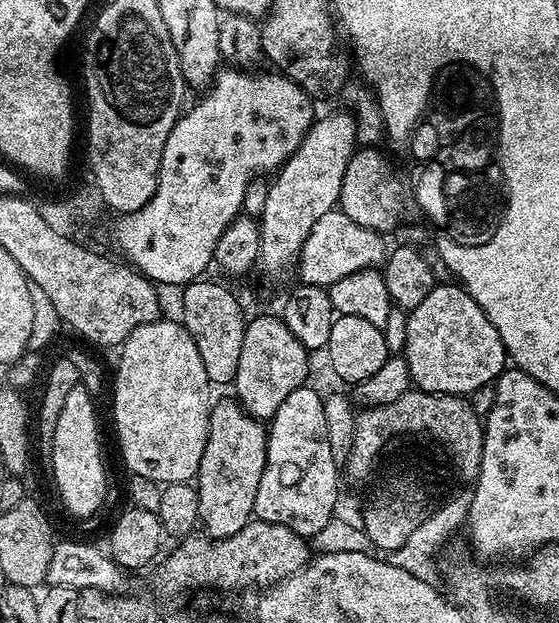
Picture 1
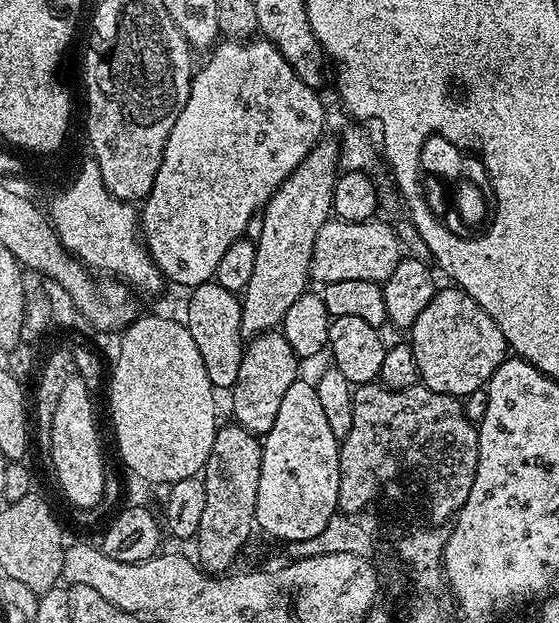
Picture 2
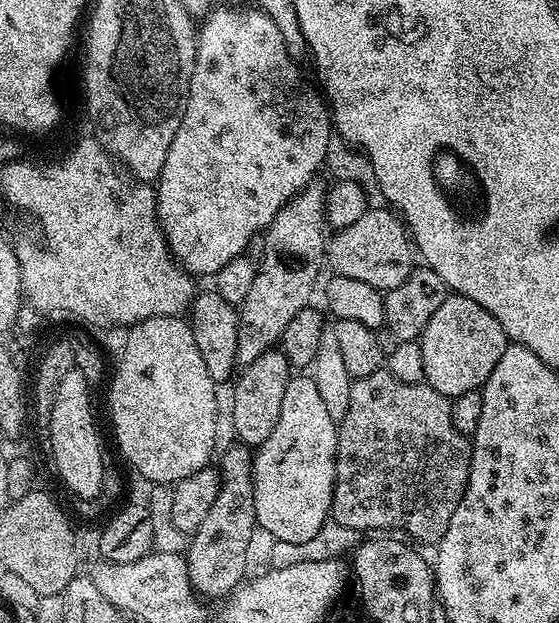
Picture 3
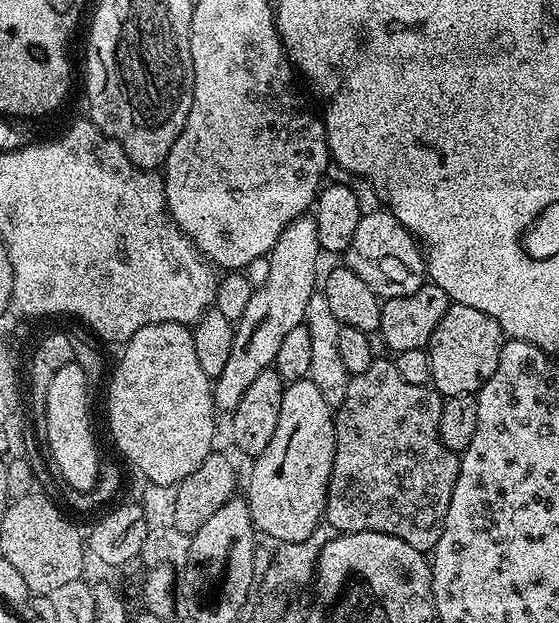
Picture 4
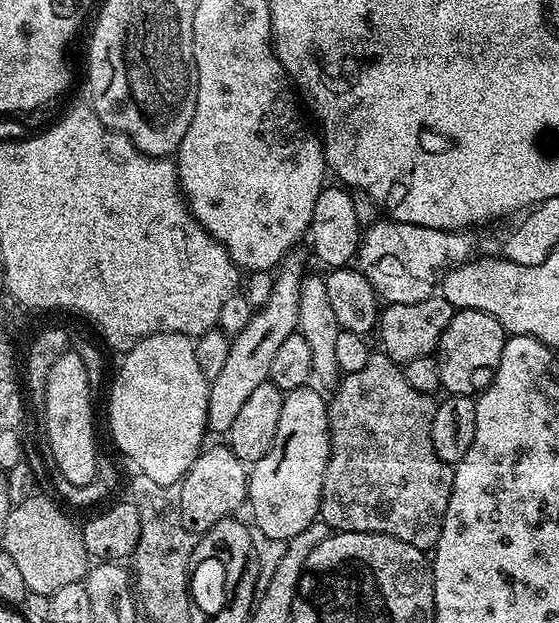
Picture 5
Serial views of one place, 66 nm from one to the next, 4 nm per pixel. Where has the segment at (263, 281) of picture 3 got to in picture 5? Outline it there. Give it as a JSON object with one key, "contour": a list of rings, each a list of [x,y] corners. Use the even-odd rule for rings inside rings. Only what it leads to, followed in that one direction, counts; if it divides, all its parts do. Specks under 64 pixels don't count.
{"contour":[[[288,258],[279,265],[276,281],[268,292],[264,309],[253,311],[250,322],[237,336],[231,337],[230,355],[226,358],[222,374],[208,386],[208,431],[226,434],[234,426],[234,418],[242,411],[242,405],[250,399],[250,393],[263,384],[269,383],[270,362],[274,353],[282,347],[285,338],[298,329],[298,294],[300,284],[306,275],[300,260]]]}

